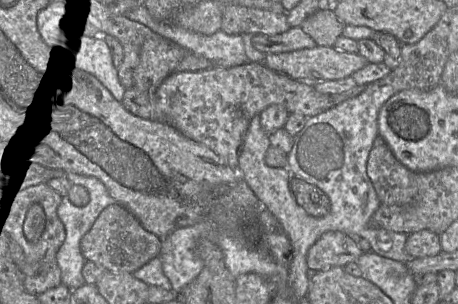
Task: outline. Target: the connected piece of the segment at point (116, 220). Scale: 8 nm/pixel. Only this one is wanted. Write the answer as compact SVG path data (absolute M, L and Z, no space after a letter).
M114 203L100 212L91 229L82 237L80 249L87 261L100 264L107 271L133 273L158 257L161 238L147 231L127 208Z

